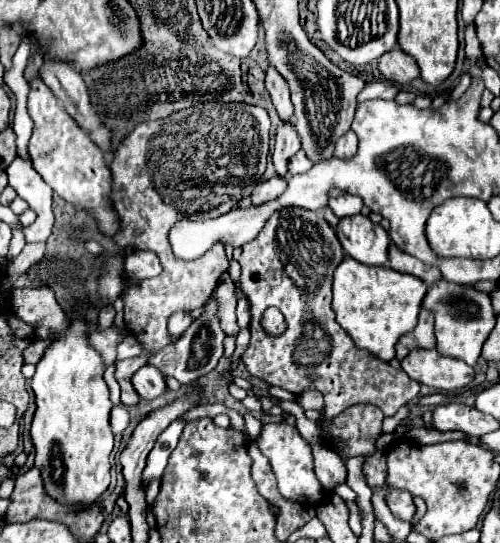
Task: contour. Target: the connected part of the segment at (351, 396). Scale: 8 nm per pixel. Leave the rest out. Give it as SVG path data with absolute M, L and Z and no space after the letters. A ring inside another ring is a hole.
M295 206L275 210L257 238L241 246L241 288L247 294L251 306L251 342L243 356L243 364L255 378L261 378L271 386L279 386L295 396L309 388L319 390L325 398L327 418L333 418L335 414L341 414L345 408L355 404L375 404L385 416L395 416L403 404L409 404L419 394L421 384L407 378L401 368L393 368L389 362L383 362L371 352L355 348L347 332L335 322L335 314L331 310L331 282L333 272L343 256L345 252L335 236L335 230L329 226L323 214ZM271 306L281 310L287 320L287 330L279 336L269 334L261 326L265 310Z

